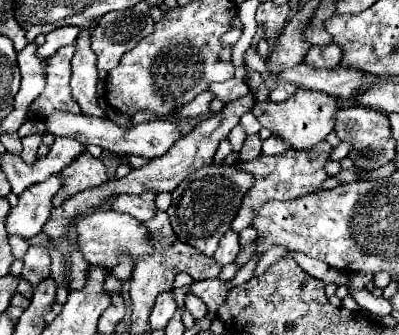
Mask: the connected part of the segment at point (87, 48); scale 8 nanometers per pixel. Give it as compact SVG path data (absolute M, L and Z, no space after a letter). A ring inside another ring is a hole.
M93 21L89 27L81 29L79 39L75 41L75 55L73 55L73 77L71 89L73 99L81 105L85 115L105 115L95 99L95 85L97 85L97 67L95 67L95 53L91 51L91 31L97 25Z

